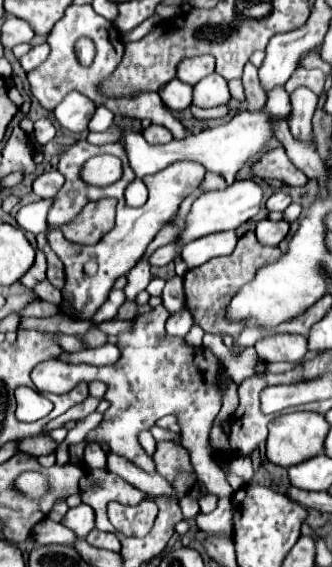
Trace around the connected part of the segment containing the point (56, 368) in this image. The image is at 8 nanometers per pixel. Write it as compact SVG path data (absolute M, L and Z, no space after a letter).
M163 305L155 307L147 315L135 319L135 329L119 335L121 359L109 367L63 363L49 359L33 369L33 383L41 393L57 393L57 387L75 387L81 381L103 381L107 383L105 399L111 401L111 409L105 413L101 425L87 435L87 441L107 441L109 449L117 455L127 457L143 470L154 473L155 464L141 447L137 437L141 431L149 430L165 415L177 415L181 425L181 437L189 451L191 465L197 469L197 477L205 483L207 491L217 497L231 497L235 491L229 487L225 473L215 463L213 449L209 445L209 433L213 421L221 409L219 377L225 377L225 367L207 347L191 347L183 339L169 337L165 333L165 321L169 313Z

